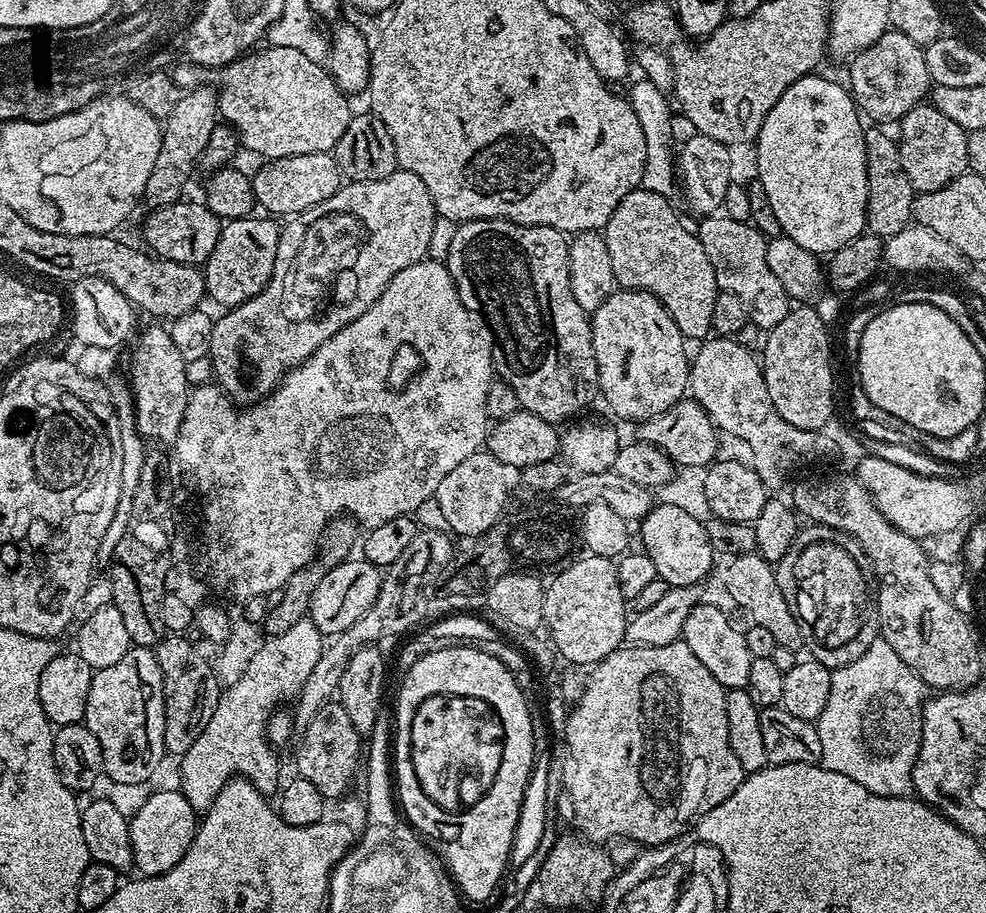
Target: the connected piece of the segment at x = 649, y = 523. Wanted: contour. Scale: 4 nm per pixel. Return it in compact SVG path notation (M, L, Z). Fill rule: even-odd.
M653 503L652 508L638 524L638 535L646 542L644 553L654 562L657 577L668 583L669 588L691 588L712 568L714 553L704 524L692 518L681 507Z

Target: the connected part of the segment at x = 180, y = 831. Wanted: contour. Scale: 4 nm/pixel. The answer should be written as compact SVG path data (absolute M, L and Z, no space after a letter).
M175 787L165 792L156 792L148 796L140 804L136 813L131 813L128 829L130 830L130 846L132 862L141 877L161 876L166 874L186 854L192 844L198 827L198 813L186 802L184 793Z

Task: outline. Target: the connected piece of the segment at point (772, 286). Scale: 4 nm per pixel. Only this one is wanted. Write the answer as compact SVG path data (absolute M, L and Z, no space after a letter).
M725 214L703 217L696 227L697 236L712 262L719 291L730 292L742 299L749 323L765 332L782 322L791 309L791 301L778 277L772 274L767 260L767 237L743 219Z

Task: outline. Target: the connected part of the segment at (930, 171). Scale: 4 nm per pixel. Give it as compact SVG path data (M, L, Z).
M931 102L915 104L905 114L903 120L899 121L898 128L900 128L898 143L902 158L902 170L906 170L906 178L910 178L913 192L919 194L930 190L940 190L950 182L954 182L954 178L965 175L969 171L968 133L962 126L958 126L958 122L946 118L946 114L942 114L942 110L938 110Z

